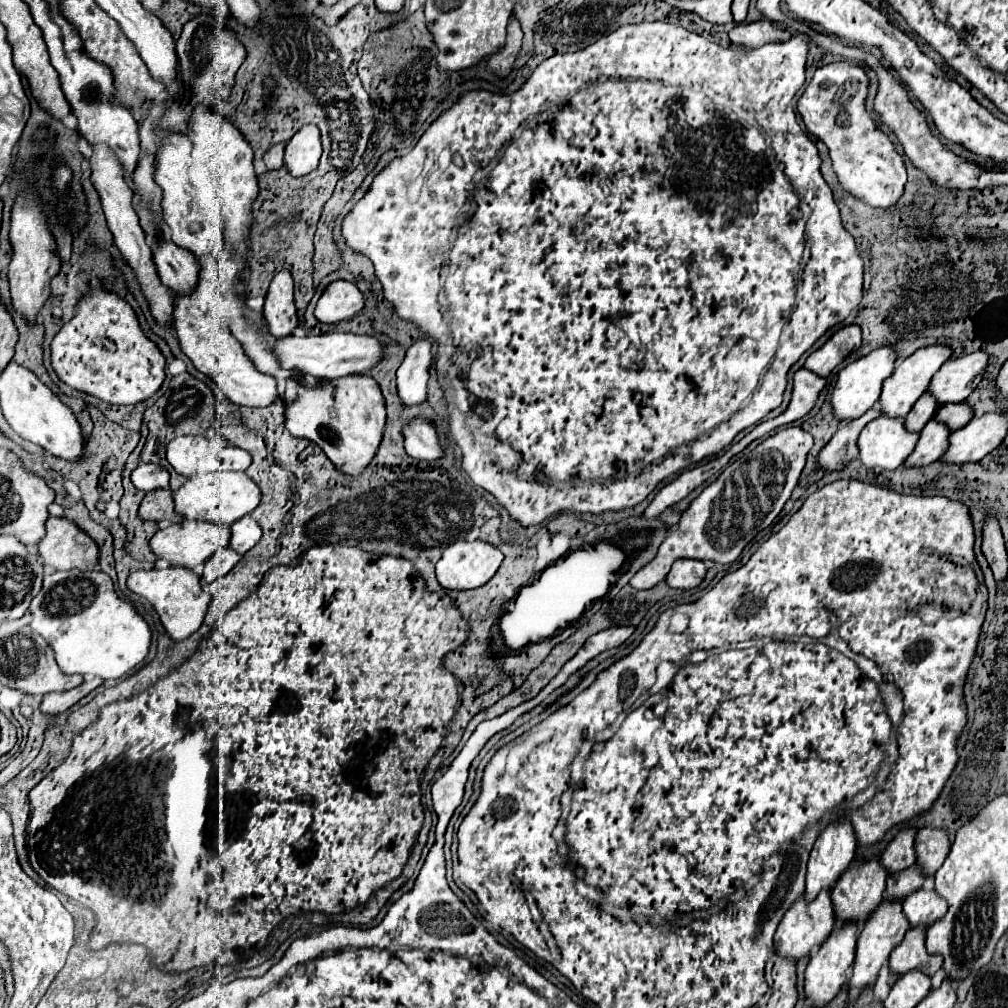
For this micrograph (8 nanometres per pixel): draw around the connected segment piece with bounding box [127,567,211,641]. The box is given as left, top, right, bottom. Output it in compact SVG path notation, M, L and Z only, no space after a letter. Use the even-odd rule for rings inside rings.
M169 567L169 569L151 569L151 571L137 571L131 573L127 579L127 587L133 593L139 593L143 597L147 597L155 611L161 617L163 627L167 629L167 633L171 635L173 641L181 641L185 637L189 637L191 633L195 633L201 623L203 623L203 615L209 607L211 595L207 595L201 589L201 579L199 575L195 575L191 569L187 567Z

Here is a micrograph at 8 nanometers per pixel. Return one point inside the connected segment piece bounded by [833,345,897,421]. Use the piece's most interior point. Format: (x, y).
(859, 386)

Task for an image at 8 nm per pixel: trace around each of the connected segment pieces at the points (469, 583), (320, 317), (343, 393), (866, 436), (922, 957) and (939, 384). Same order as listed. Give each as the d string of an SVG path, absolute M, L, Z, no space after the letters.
M457 541L445 547L437 563L437 581L443 589L477 589L499 569L503 553L487 541Z
M335 281L321 295L321 299L315 307L315 319L319 323L333 325L343 319L355 317L363 309L363 305L365 305L363 295L353 283Z
M349 375L345 379L327 381L329 387L323 387L323 391L305 391L305 387L297 387L297 383L287 383L283 403L285 403L285 427L295 437L305 437L313 443L317 443L325 455L333 461L335 469L357 477L365 471L365 467L373 461L377 447L383 439L383 427L385 427L385 401L381 395L381 389L377 387L375 379L369 375Z
M877 417L859 435L859 457L865 467L897 469L913 453L919 433L905 429L905 417Z
M911 927L905 933L905 939L891 951L889 969L897 975L903 975L905 971L925 971L925 975L933 975L941 969L943 957L941 955L929 955L925 949L925 927Z
M985 351L969 353L959 359L949 359L935 373L927 391L937 397L939 405L961 403L975 391L975 387L983 379L987 363L989 355Z

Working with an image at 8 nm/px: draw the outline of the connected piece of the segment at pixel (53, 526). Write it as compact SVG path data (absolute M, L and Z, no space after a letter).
M49 517L45 525L45 537L39 543L39 555L45 565L61 569L93 569L97 565L99 547L81 531L73 521L65 517Z

